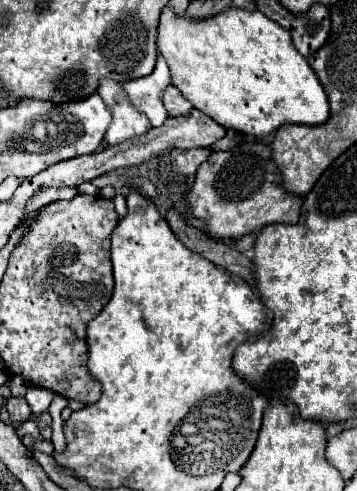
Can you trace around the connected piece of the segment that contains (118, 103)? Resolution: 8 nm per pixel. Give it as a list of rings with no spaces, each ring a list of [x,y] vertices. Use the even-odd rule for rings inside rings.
[[[113,79],[99,81],[97,93],[109,107],[113,121],[105,133],[105,145],[119,145],[121,141],[127,141],[137,135],[145,135],[151,129],[149,119],[133,107],[133,103],[127,99],[123,85]]]

